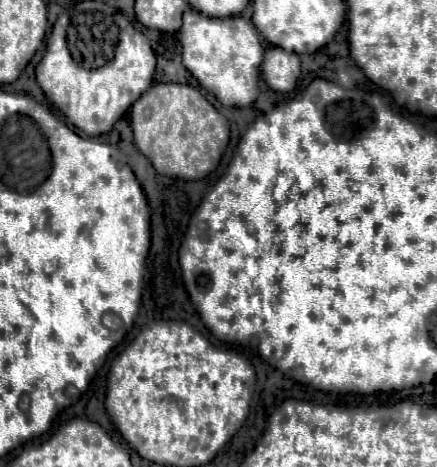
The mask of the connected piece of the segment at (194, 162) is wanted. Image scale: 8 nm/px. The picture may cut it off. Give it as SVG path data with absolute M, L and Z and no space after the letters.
M156 84L142 94L132 110L130 124L138 150L152 162L158 174L202 180L218 168L222 152L230 140L228 120L188 84Z

